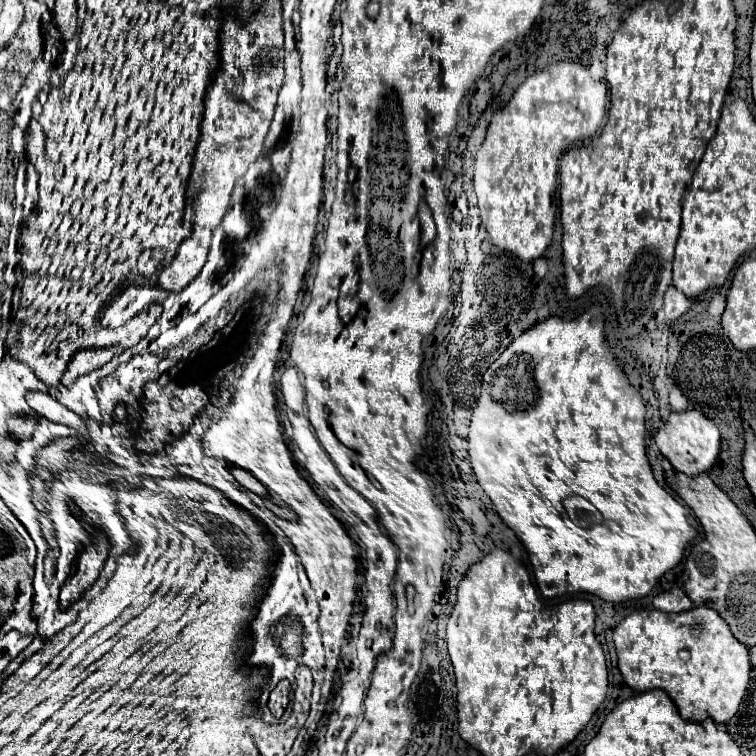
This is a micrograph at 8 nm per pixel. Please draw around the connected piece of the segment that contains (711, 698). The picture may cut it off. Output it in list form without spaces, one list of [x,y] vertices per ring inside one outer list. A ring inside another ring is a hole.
[[[699,604],[693,606],[689,612],[637,610],[617,624],[613,632],[613,642],[617,648],[619,670],[633,690],[665,690],[685,720],[701,722],[711,716],[715,722],[727,722],[735,716],[751,678],[749,648],[735,640],[733,632],[729,630],[729,624],[713,608]]]

